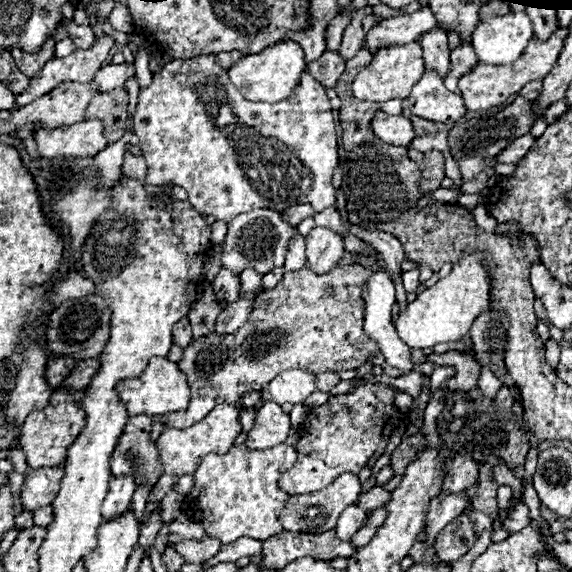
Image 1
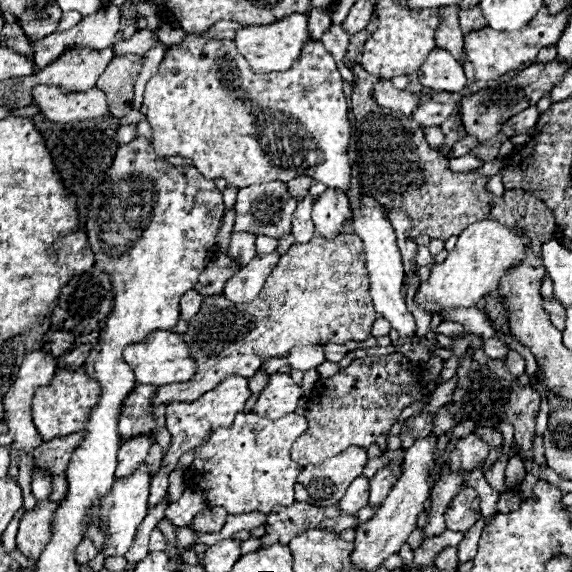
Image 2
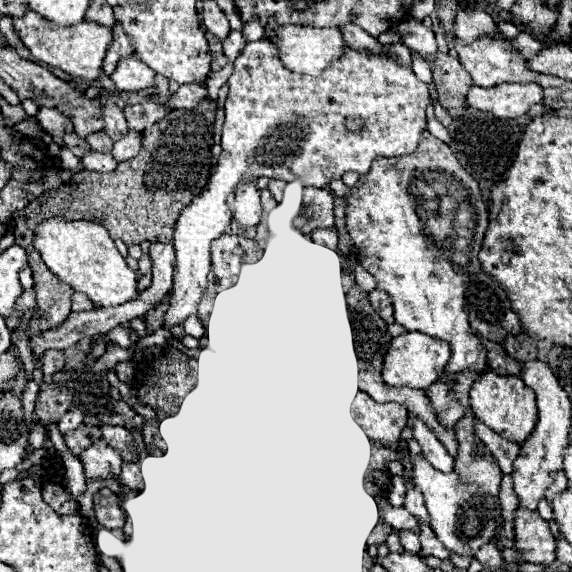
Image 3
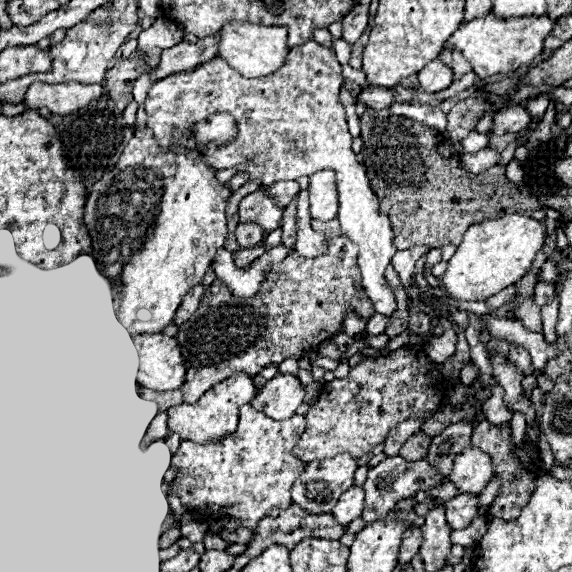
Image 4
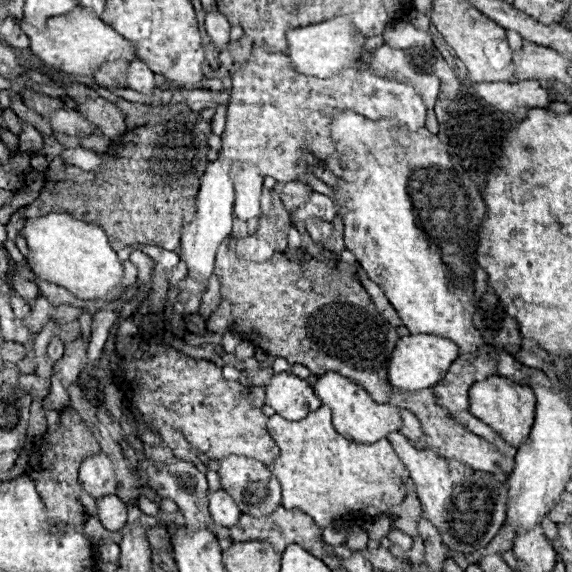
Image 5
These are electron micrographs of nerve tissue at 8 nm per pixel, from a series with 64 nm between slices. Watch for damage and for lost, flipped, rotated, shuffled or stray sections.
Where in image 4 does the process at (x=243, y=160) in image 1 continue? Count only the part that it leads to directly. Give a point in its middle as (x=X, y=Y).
(x=291, y=124)

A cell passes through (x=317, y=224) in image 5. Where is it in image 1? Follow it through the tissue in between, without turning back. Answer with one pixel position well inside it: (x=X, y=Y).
(x=227, y=287)

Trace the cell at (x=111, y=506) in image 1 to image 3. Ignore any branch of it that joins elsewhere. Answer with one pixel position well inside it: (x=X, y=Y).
(x=433, y=453)

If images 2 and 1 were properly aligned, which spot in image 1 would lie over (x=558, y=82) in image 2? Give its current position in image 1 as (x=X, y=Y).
(x=549, y=112)

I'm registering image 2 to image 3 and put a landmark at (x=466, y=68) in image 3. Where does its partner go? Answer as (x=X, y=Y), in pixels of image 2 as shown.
(x=105, y=68)

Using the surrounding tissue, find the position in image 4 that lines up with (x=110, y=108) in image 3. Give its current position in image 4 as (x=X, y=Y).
(x=461, y=108)

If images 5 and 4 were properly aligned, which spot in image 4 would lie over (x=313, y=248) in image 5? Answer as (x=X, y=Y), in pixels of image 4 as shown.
(x=258, y=248)

